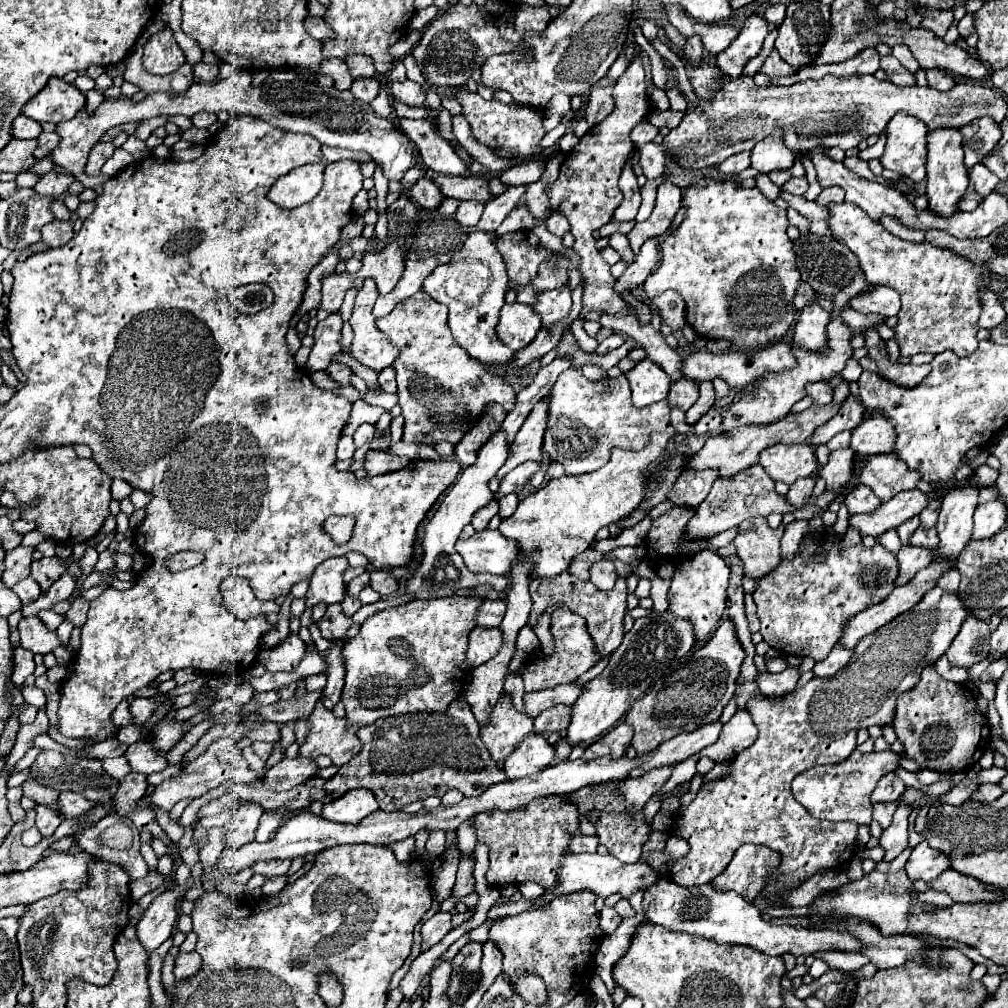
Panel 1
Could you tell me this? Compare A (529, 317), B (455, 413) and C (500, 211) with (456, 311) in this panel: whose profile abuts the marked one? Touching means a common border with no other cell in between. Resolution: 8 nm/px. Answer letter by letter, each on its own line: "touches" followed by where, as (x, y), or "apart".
A: touches (498, 334)
B: touches (450, 328)
C: touches (483, 231)

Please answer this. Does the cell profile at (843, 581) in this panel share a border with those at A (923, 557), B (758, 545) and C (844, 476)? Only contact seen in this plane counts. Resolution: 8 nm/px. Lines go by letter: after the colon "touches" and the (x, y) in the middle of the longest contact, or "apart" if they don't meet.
A: touches (898, 569)
B: touches (771, 571)
C: apart

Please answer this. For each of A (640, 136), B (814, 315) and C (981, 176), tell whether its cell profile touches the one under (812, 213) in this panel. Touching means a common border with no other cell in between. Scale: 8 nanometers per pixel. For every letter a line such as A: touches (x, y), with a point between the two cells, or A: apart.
A: apart
B: apart
C: apart

